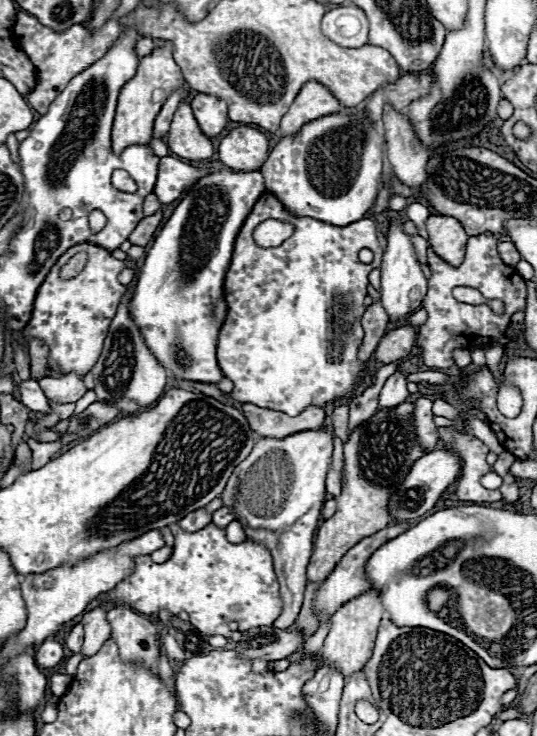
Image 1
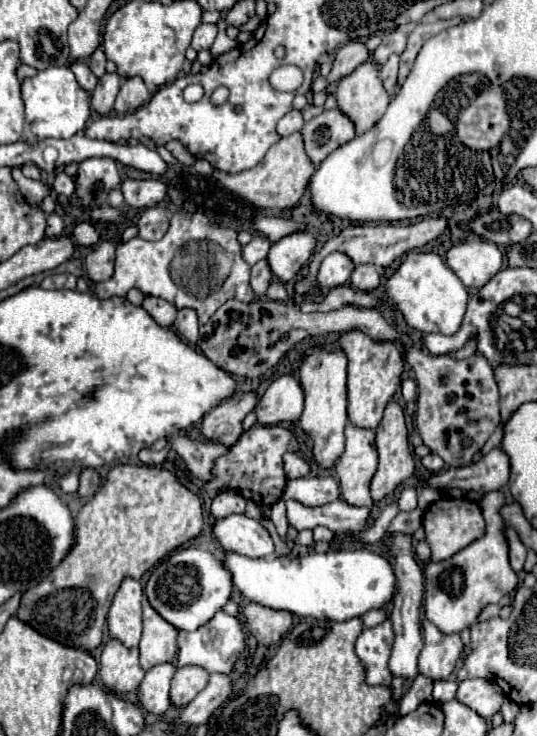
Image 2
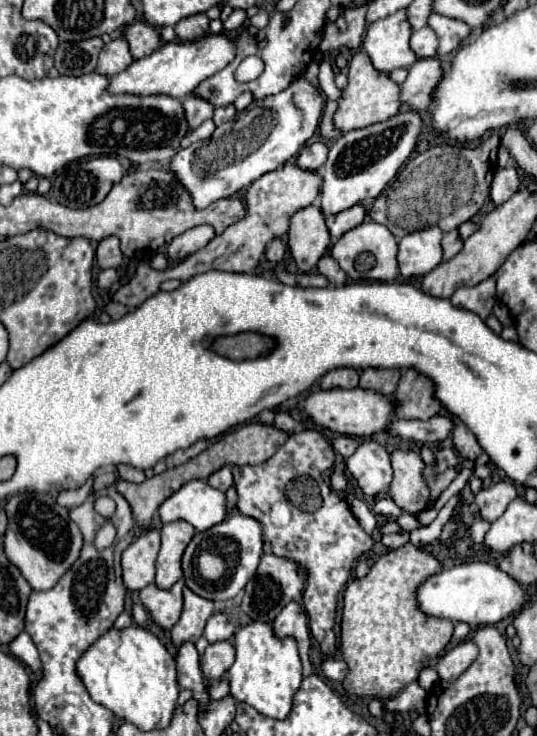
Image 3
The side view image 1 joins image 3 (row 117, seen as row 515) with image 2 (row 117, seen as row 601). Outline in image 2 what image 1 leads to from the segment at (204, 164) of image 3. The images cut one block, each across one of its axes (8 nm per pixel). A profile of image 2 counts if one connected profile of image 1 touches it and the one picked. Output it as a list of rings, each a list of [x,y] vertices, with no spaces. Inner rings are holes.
[[[290,110],[286,116],[280,118],[280,122],[278,122],[278,134],[280,136],[290,136],[292,132],[300,130],[302,124],[304,124],[302,112],[300,110]]]

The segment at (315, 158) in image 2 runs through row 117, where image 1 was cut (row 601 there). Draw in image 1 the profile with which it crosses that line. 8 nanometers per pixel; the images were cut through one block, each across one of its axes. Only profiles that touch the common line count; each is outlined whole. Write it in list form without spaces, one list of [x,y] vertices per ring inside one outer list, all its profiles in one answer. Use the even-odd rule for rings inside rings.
[[[410,522],[390,524],[390,526],[386,526],[384,530],[380,530],[380,532],[372,534],[372,536],[360,540],[354,548],[350,548],[350,550],[344,554],[344,558],[336,564],[336,568],[332,570],[332,574],[322,582],[322,586],[320,586],[320,590],[318,590],[316,610],[318,610],[320,620],[322,620],[322,614],[328,614],[328,616],[334,614],[342,604],[346,604],[348,600],[352,600],[352,598],[356,598],[356,596],[360,596],[360,594],[364,594],[366,590],[372,588],[372,582],[368,582],[368,576],[366,576],[366,562],[368,562],[368,558],[370,558],[380,546],[384,546],[384,542],[396,538],[398,534],[402,534],[402,532],[408,530],[408,528],[410,528]]]

